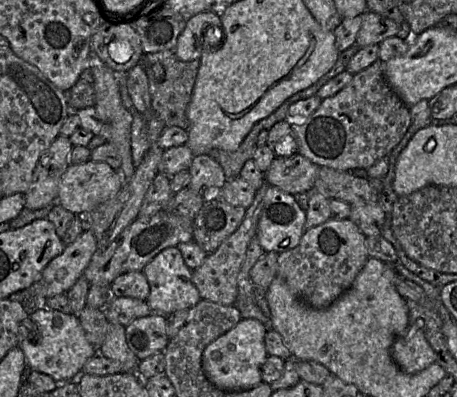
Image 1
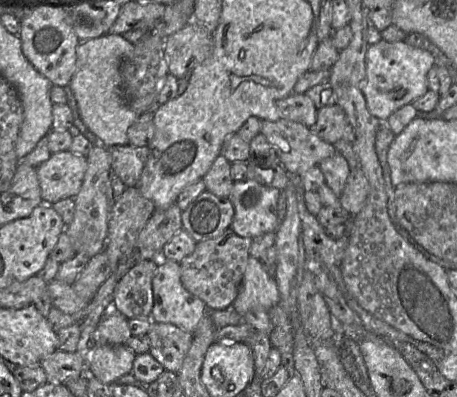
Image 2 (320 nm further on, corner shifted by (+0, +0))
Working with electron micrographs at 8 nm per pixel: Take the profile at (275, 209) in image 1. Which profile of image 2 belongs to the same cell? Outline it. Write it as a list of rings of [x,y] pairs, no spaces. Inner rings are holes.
[[[254,180],[236,181],[228,196],[234,206],[230,228],[240,237],[254,239],[280,226],[277,204],[281,191]]]

